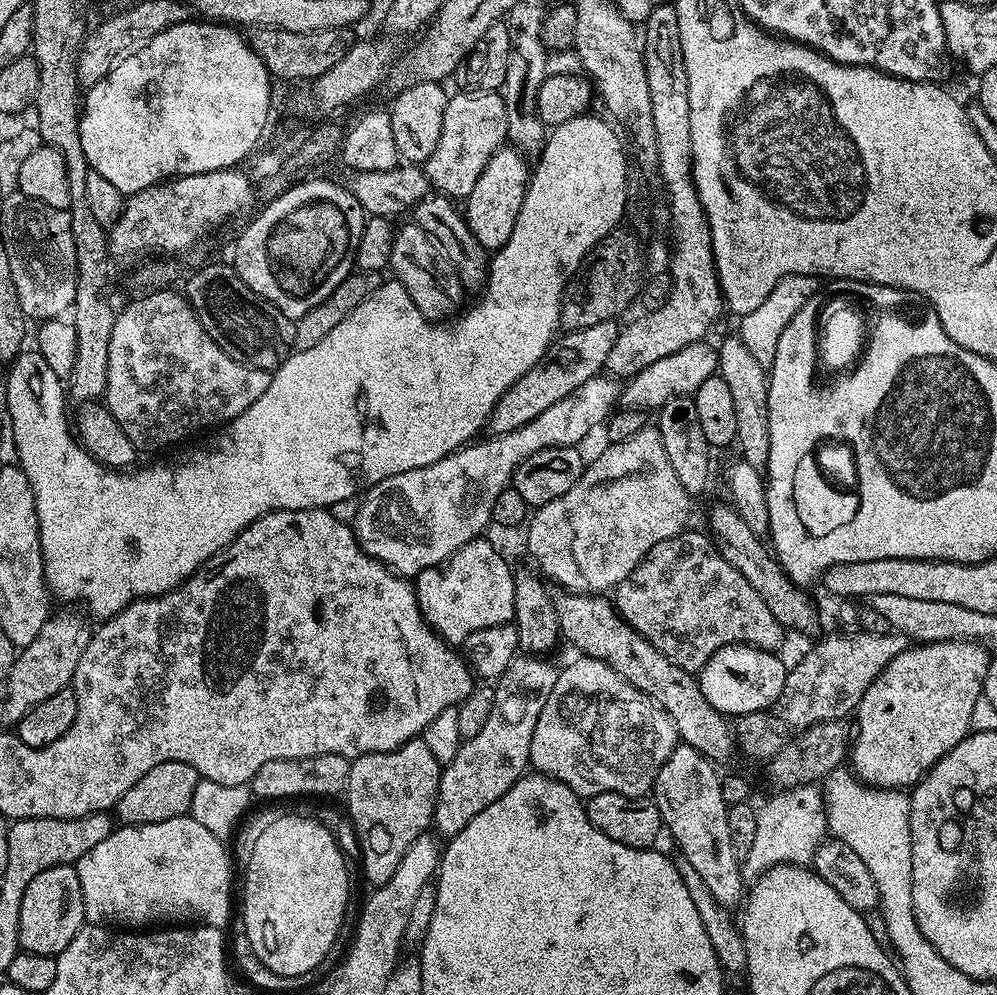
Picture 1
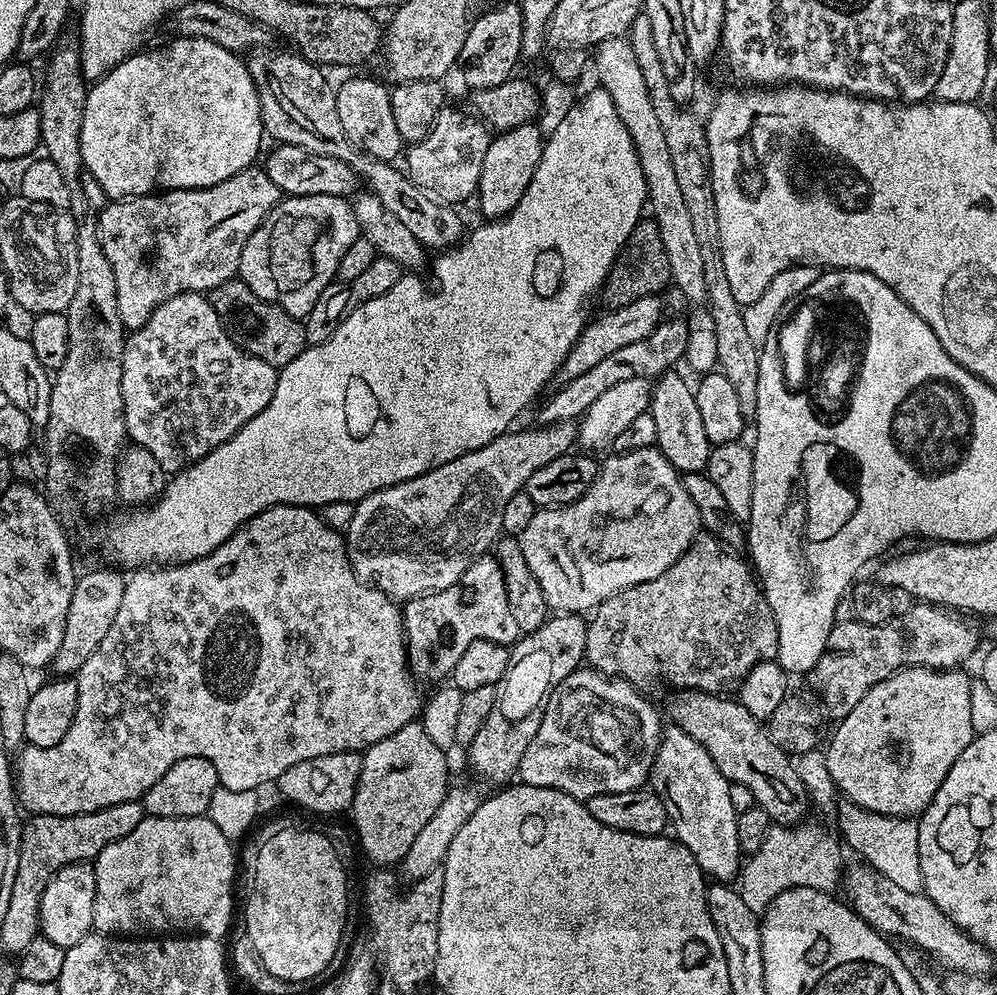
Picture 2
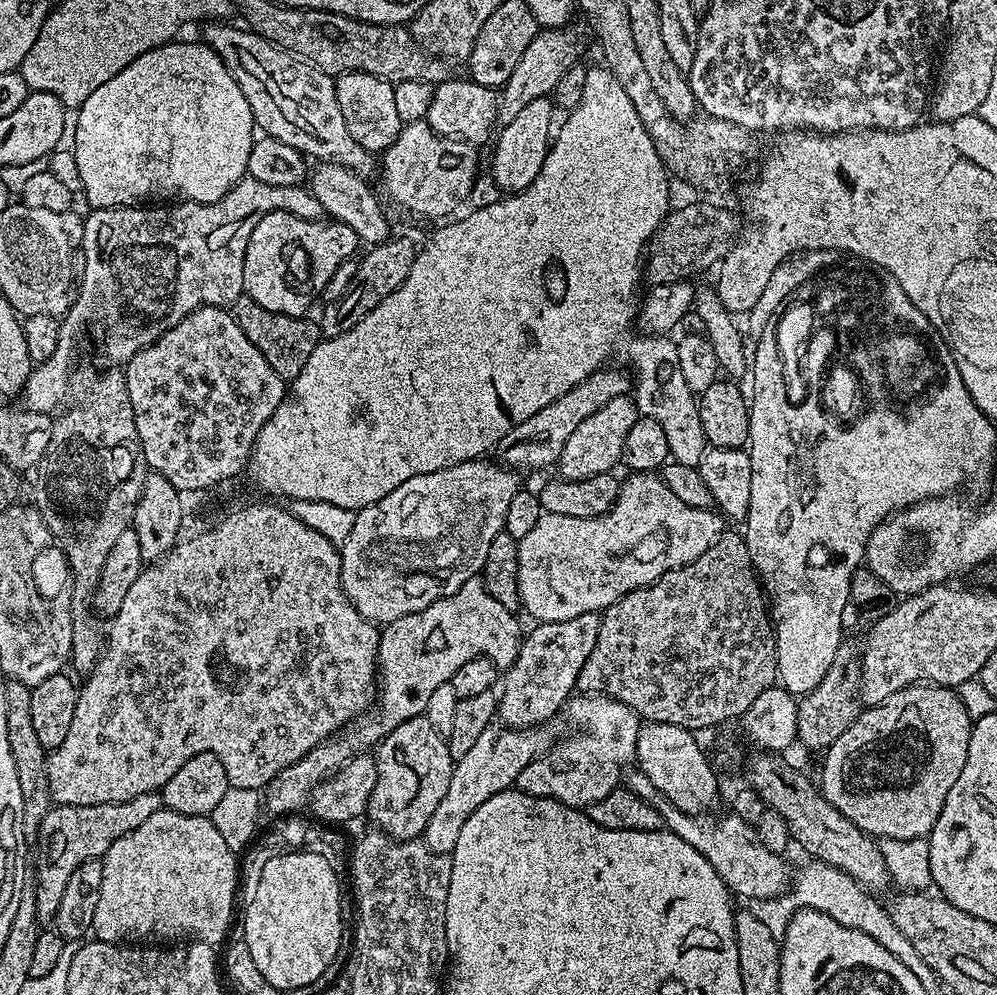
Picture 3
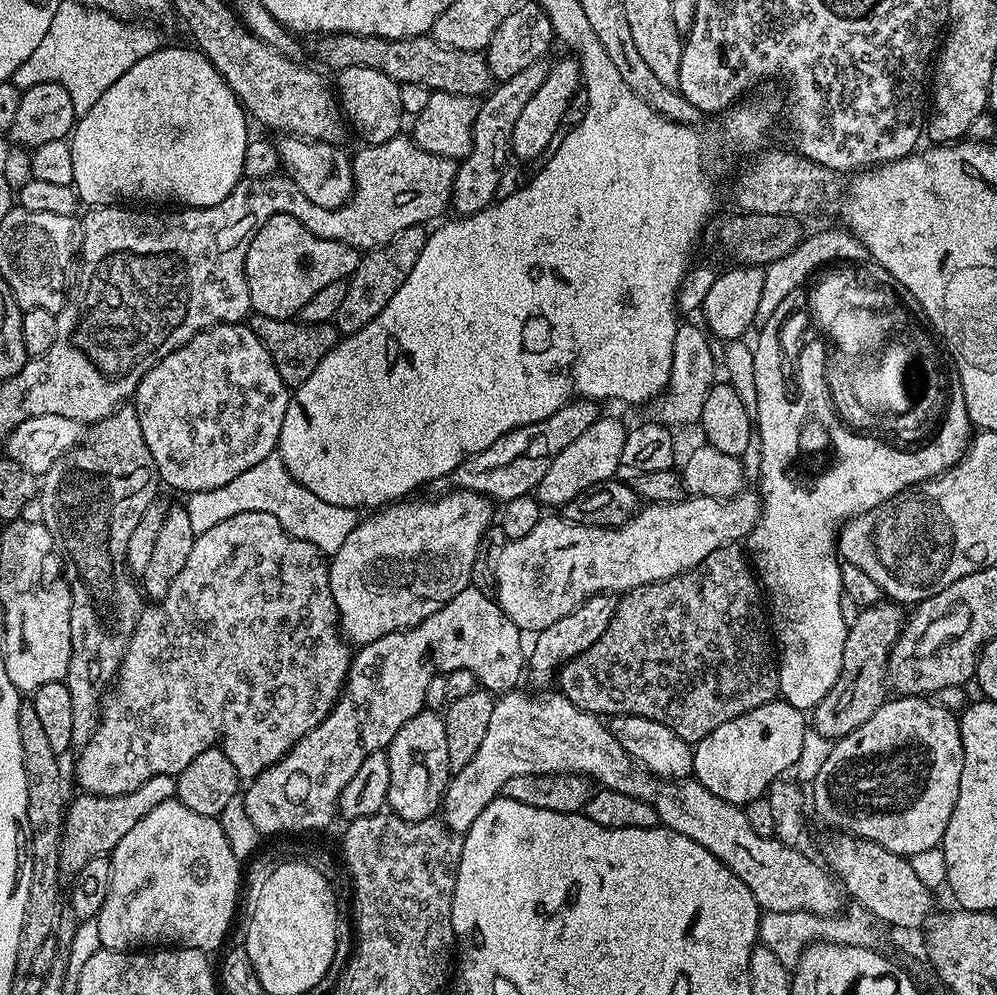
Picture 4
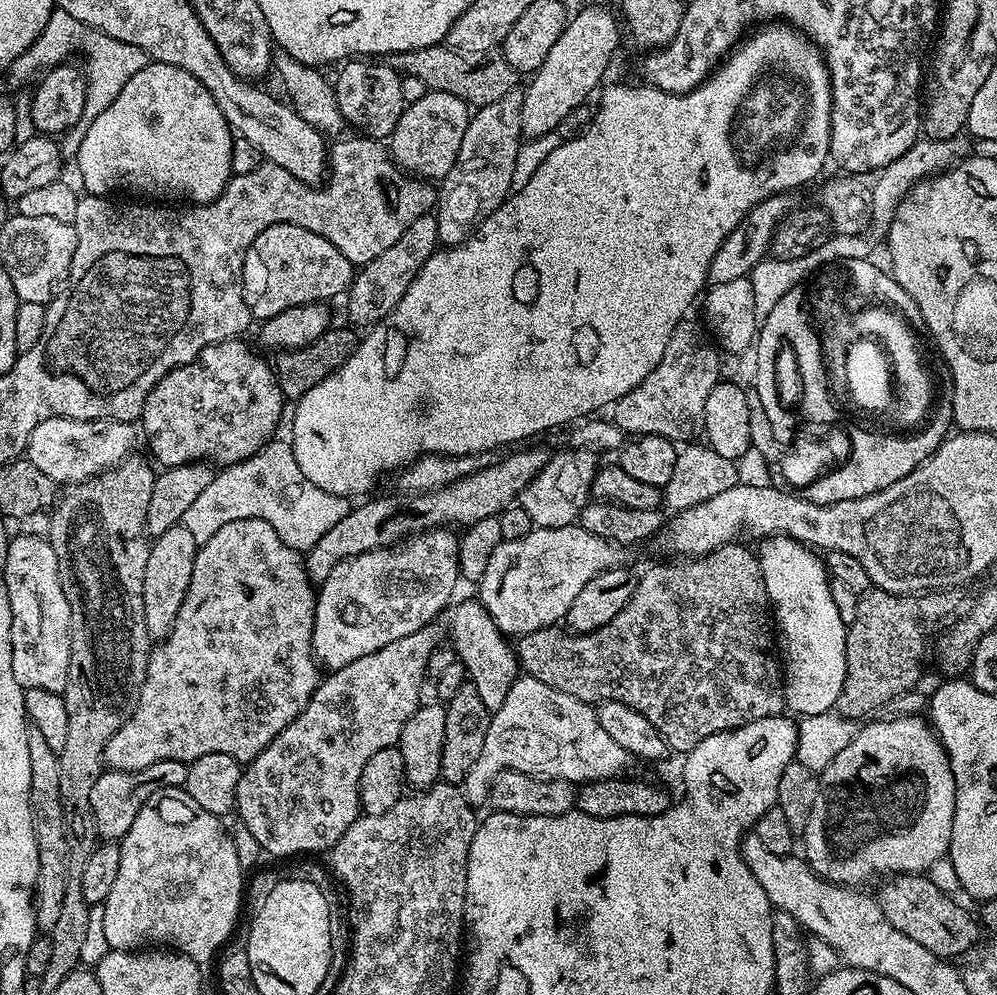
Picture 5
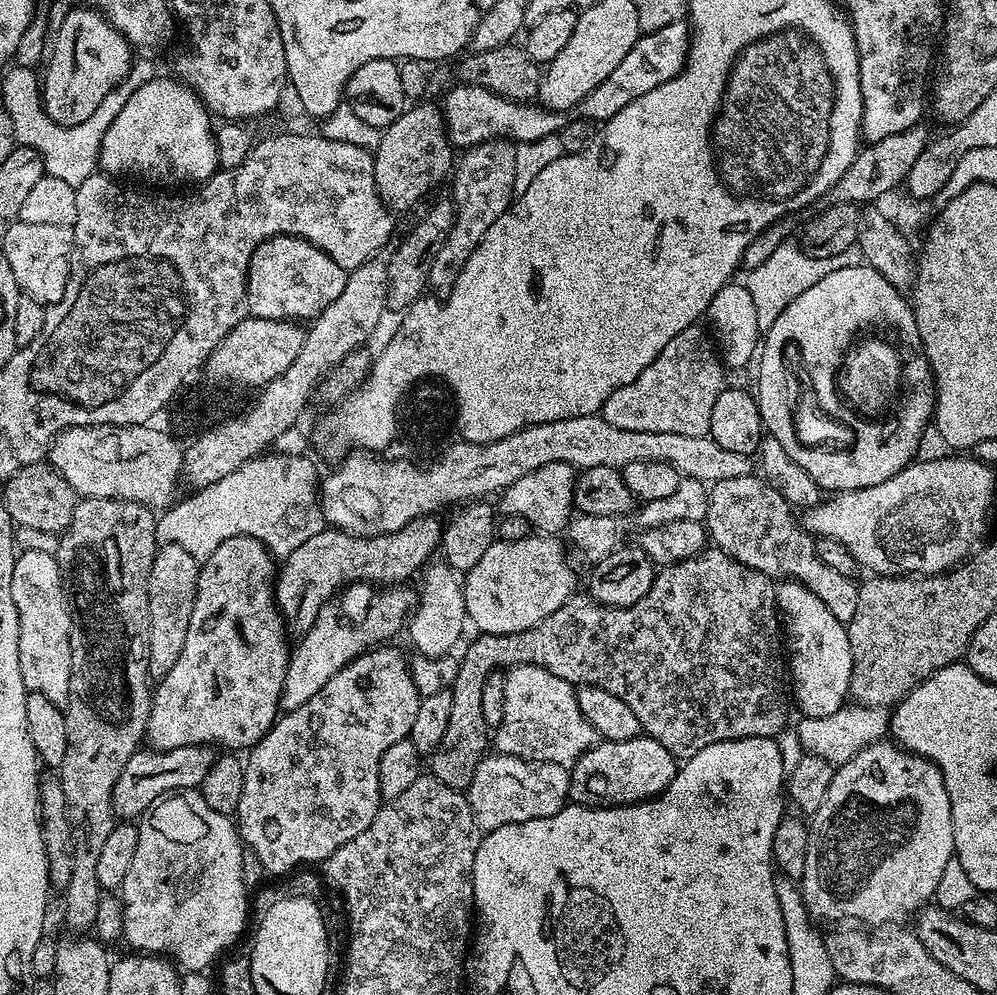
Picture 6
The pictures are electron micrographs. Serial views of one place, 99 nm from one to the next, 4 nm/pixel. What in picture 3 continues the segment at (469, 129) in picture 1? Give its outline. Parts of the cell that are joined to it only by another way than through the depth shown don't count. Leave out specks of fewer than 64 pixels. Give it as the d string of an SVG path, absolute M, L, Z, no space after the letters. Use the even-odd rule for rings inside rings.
M427 119L416 120L412 124L404 124L398 138L382 153L382 180L388 196L396 204L401 204L408 212L417 212L420 216L444 216L452 212L472 192L476 184L476 152L477 145L468 140L460 140L457 136L440 136L435 132Z

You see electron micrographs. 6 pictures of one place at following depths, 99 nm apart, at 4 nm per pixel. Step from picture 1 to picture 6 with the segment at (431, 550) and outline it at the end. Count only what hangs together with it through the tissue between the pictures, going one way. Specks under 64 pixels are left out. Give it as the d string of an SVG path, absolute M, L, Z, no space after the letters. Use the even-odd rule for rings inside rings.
M357 582L343 589L339 600L340 604L329 602L320 609L318 618L299 637L300 645L291 649L280 699L284 712L293 712L298 710L298 706L310 702L310 698L314 698L314 694L318 694L318 690L338 674L338 670L358 659L363 652L391 641L388 639L399 632L401 635L414 608L414 592L408 586L388 586L377 590L371 583Z

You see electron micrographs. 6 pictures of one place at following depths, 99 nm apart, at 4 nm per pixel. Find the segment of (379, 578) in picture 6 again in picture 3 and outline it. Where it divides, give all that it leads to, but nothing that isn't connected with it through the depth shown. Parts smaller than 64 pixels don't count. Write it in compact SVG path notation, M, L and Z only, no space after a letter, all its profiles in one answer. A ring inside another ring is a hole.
M605 366L600 371L590 374L590 378L586 378L582 382L578 382L578 386L574 386L570 390L566 390L566 394L562 394L562 398L554 398L554 402L550 402L550 406L542 406L542 410L538 410L538 414L533 414L531 418L526 418L526 422L518 422L518 426L514 426L496 445L494 452L509 469L521 470L520 468L548 468L557 463L562 454L562 446L566 446L566 441L570 439L570 434L574 434L574 430L578 430L578 426L582 422L586 422L586 418L590 418L590 414L594 414L597 410L602 410L602 406L606 406L606 402L610 402L613 398L629 395L630 392L630 376L627 371L619 372L613 366Z

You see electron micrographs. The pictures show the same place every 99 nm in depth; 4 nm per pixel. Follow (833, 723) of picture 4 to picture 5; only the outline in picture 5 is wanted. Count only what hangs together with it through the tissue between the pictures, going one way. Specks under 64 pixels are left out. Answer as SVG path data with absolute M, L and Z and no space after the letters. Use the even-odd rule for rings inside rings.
M873 587L859 597L854 622L846 625L846 682L842 682L842 694L838 694L837 713L850 721L860 722L876 714L871 712L879 708L887 709L891 700L898 695L916 688L920 671L924 668L924 655L928 652L928 635L935 630L939 620L948 616L948 596L949 593L944 590L903 596Z

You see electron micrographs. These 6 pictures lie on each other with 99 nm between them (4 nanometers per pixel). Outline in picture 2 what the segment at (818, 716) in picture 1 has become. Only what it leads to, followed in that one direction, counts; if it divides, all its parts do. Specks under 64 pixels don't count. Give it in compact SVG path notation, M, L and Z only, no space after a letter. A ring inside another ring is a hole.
M916 602L911 606L913 608L908 608L905 612L904 609L897 611L890 622L878 626L870 626L853 619L833 623L822 658L818 658L818 662L806 676L806 680L812 683L811 691L822 701L825 713L831 719L833 716L833 721L839 722L843 716L850 714L850 710L854 710L854 706L862 702L862 694L866 694L866 690L878 686L878 682L890 678L898 670L903 668L956 670L964 666L964 663L975 654L976 647L980 644L980 632L968 621L971 619L938 604Z

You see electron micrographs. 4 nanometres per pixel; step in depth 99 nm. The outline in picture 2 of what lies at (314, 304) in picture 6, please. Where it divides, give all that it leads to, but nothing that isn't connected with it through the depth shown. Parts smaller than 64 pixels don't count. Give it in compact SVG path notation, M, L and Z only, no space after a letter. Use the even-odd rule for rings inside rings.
M330 194L284 196L250 234L240 259L239 279L258 298L276 304L286 314L303 318L314 302L337 279L342 254L361 236L351 203Z

